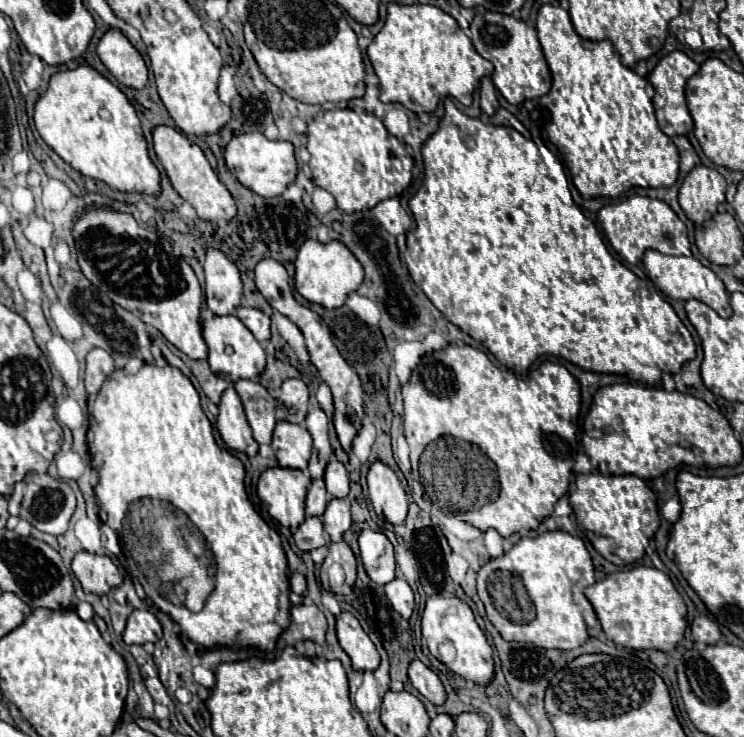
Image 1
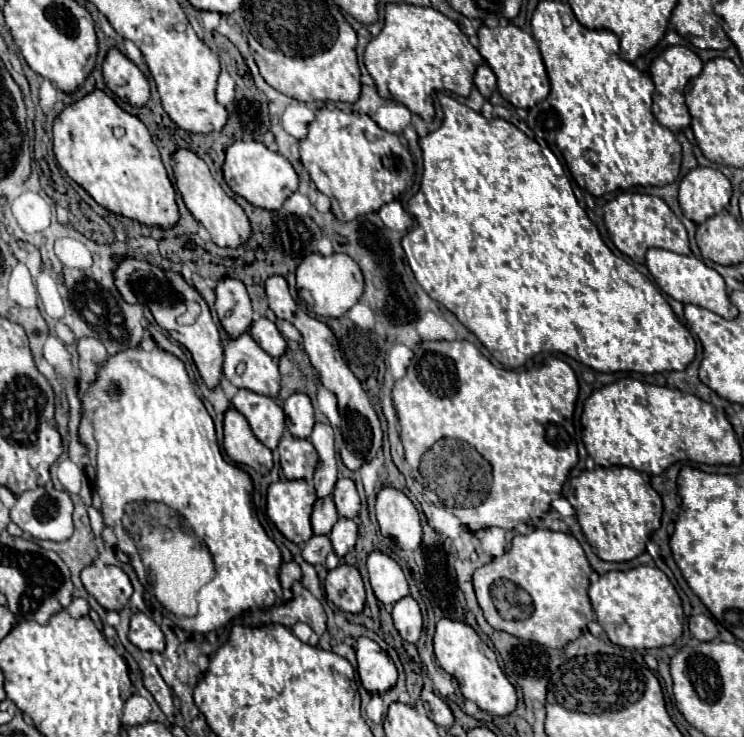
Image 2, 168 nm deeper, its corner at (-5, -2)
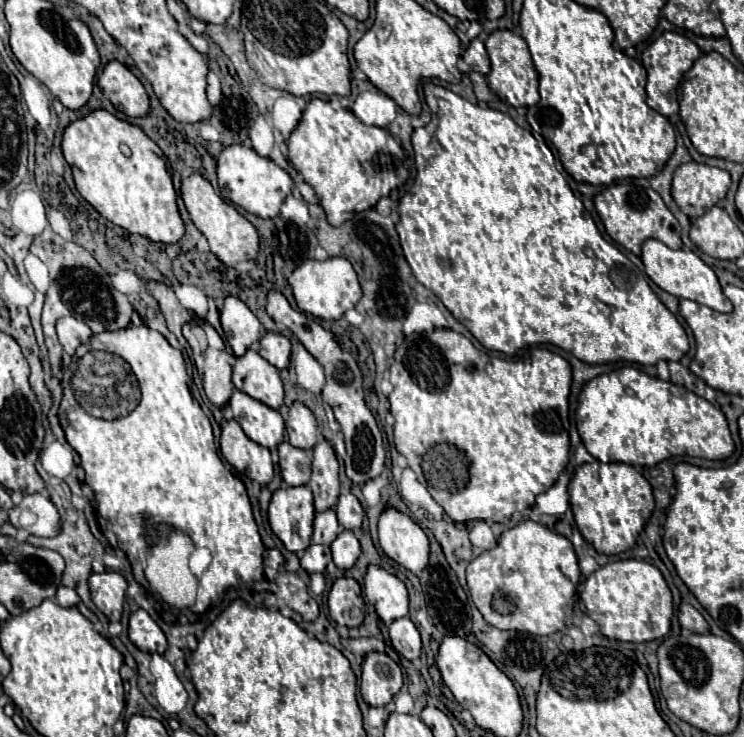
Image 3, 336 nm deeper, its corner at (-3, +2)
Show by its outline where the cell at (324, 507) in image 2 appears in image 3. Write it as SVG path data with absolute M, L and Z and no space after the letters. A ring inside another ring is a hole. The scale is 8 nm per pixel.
M326 509L326 511L318 511L314 517L314 535L312 541L314 543L326 543L330 545L334 541L334 535L338 535L340 523L336 519L334 509Z

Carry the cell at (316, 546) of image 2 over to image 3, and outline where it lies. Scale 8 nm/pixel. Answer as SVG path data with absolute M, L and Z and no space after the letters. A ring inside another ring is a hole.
M310 543L310 547L304 551L304 555L300 559L300 565L308 573L314 573L314 571L324 571L330 561L332 561L332 553L330 553L330 547L328 545Z

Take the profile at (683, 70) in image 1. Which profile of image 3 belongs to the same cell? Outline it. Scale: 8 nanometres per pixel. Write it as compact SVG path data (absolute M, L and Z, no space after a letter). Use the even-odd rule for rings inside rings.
M664 33L660 35L652 45L648 45L648 49L642 53L642 65L648 71L648 87L646 87L646 103L660 115L670 117L678 113L678 83L684 75L684 71L688 71L694 61L702 55L702 51L698 49L696 43L692 43L688 37L678 35L678 33Z

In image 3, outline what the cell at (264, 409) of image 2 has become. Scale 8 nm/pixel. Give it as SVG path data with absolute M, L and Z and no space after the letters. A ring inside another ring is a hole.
M234 389L230 397L230 407L242 431L258 445L276 451L284 441L284 419L278 409L272 409L238 389Z

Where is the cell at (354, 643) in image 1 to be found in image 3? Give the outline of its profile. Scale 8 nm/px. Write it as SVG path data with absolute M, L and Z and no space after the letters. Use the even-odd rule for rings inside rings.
M370 651L362 661L360 693L372 707L384 707L402 687L402 671L386 653Z

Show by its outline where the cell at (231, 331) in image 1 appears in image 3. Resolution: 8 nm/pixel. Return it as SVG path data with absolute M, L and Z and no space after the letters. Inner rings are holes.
M248 349L242 357L236 357L232 383L236 389L274 409L280 409L284 403L284 389L278 369L254 349Z

